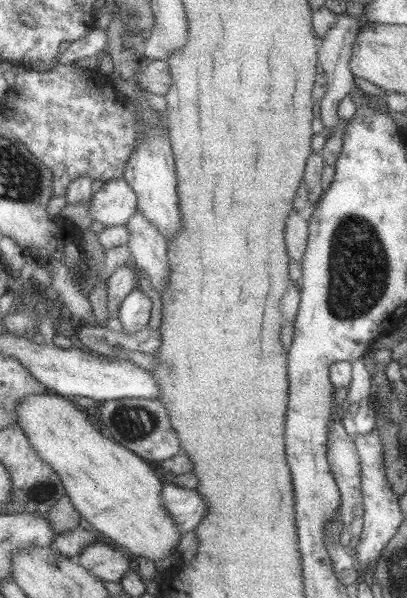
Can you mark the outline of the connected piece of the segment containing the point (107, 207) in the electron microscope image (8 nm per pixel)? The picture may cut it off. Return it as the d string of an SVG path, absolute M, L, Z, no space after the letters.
M122 179L104 181L88 204L95 228L124 225L136 211L136 195Z

